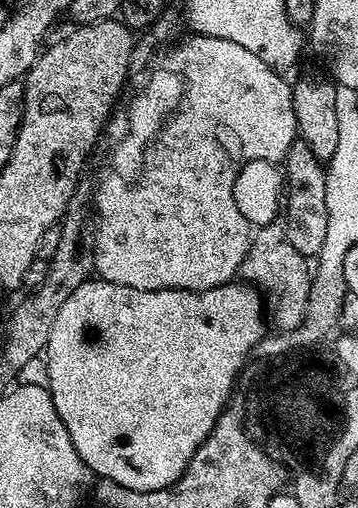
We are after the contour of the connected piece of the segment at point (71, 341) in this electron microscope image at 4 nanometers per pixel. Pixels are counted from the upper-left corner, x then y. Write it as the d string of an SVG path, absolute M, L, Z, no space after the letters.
M89 279L80 284L62 303L58 310L58 319L54 319L54 331L50 331L50 339L46 350L46 360L50 379L46 386L54 399L54 407L58 411L58 419L66 423L66 431L70 431L70 439L82 455L86 467L91 469L97 478L113 481L122 487L130 487L134 491L154 491L165 489L188 470L188 464L196 448L212 434L212 428L221 420L225 405L229 404L241 376L240 368L244 360L249 360L251 351L260 338L265 336L266 305L261 294L247 283L229 283L213 289L203 289L201 293L191 293L189 289L159 289L158 291L142 291L134 287L126 287L118 283Z

